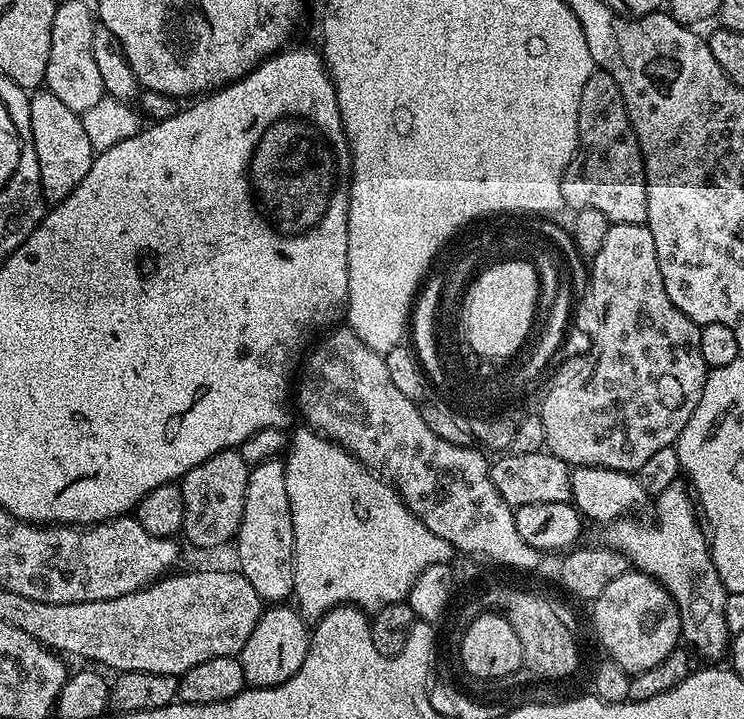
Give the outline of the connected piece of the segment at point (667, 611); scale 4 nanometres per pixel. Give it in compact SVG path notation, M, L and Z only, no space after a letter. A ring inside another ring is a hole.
M629 570L622 574L622 578L614 578L606 590L591 605L592 624L596 627L596 636L600 644L605 648L607 655L618 666L625 668L628 673L650 670L657 662L662 662L670 650L674 650L681 643L680 611L674 602L674 598L655 580L647 576L645 572Z

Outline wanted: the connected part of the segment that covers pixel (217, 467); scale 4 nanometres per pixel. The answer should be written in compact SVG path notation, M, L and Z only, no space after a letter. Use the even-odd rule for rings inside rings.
M229 450L206 458L206 462L191 468L183 480L179 481L182 490L182 506L186 506L182 536L185 536L194 547L220 548L223 544L231 545L235 541L238 530L242 526L249 471L250 466L241 458L239 451Z

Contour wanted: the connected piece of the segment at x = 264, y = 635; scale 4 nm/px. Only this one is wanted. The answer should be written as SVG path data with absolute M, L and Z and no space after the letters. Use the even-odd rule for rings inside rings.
M281 602L263 609L250 634L246 646L242 646L238 657L242 666L245 685L254 688L273 688L275 684L286 682L302 666L308 653L310 628L295 607L287 608Z

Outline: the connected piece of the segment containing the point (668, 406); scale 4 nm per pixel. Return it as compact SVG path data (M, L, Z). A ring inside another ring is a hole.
M609 223L606 230L606 242L602 242L602 250L591 257L590 278L582 294L582 298L574 308L574 326L586 331L591 339L592 347L587 355L575 360L563 361L564 376L560 376L548 388L544 401L538 404L538 415L542 418L542 430L546 430L544 448L557 456L569 466L585 468L586 466L598 466L606 470L618 470L619 472L639 473L639 468L644 468L663 448L671 449L677 438L682 434L686 422L690 422L690 414L694 414L694 406L698 406L698 398L702 398L704 383L709 374L709 367L705 364L702 354L698 350L698 338L700 337L700 325L696 324L674 302L670 302L670 294L666 294L666 286L662 282L662 270L658 270L658 254L654 250L654 234L650 234L647 223L643 224L617 224Z

